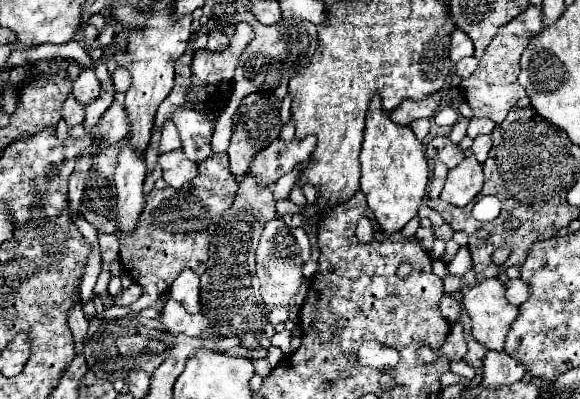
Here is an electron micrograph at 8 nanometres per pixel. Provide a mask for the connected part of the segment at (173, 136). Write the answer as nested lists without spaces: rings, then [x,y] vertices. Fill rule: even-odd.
[[[168,121],[164,127],[162,127],[162,139],[160,139],[160,153],[170,153],[172,149],[182,149],[182,141],[180,141],[180,135],[174,127],[172,121]]]

